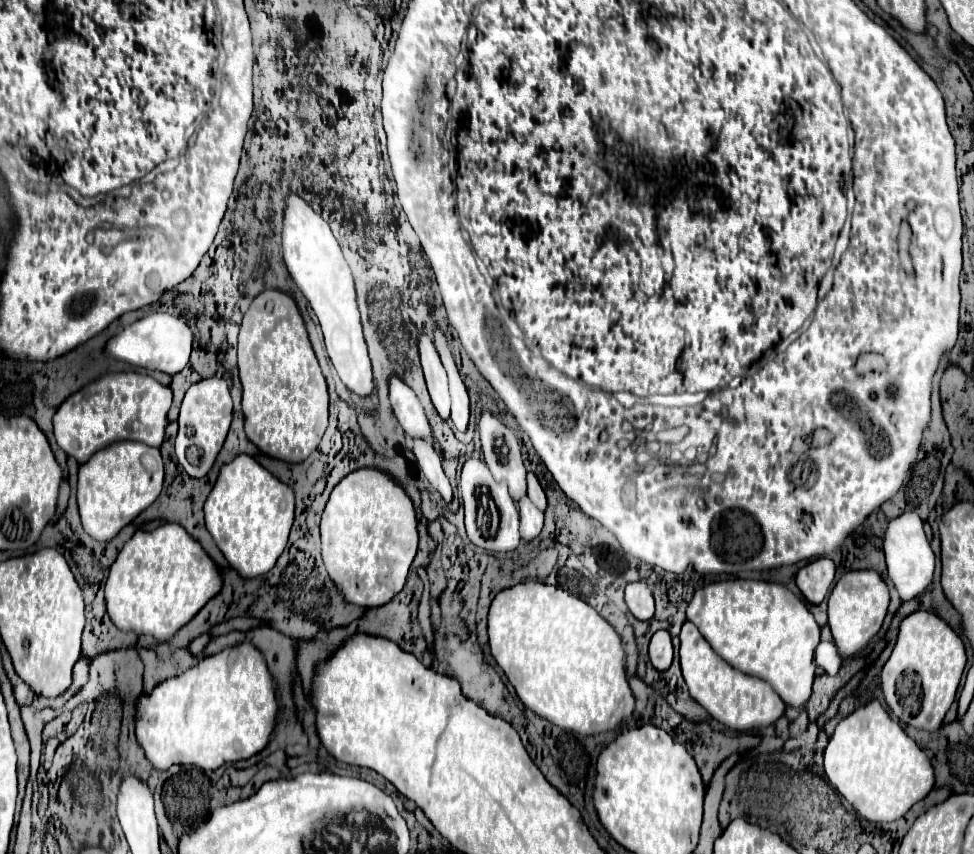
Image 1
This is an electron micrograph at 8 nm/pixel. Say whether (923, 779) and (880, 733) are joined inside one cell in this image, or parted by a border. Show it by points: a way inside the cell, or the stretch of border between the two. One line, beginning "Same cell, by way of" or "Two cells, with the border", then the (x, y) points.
Same cell, by way of (901, 757)

